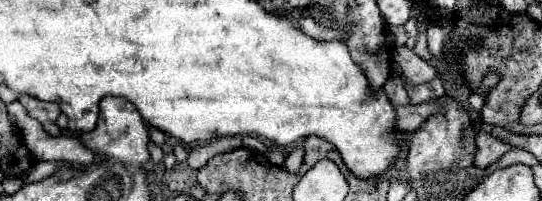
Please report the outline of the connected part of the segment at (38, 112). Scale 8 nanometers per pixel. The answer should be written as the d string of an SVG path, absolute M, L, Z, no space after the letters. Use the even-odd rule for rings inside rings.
M27 94L19 96L19 102L25 106L25 110L29 112L29 116L35 118L35 120L39 120L39 122L49 122L49 120L55 122L57 116L61 114L59 104L55 104L55 102L43 102L43 100L27 96Z

